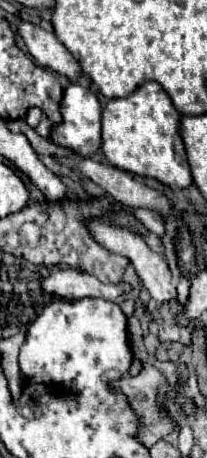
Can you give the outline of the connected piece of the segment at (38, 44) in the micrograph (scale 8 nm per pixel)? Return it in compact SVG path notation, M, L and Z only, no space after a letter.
M21 22L19 32L31 52L31 56L45 68L51 68L69 80L81 76L79 62L69 54L69 50L55 38L53 32L47 32L31 22Z

